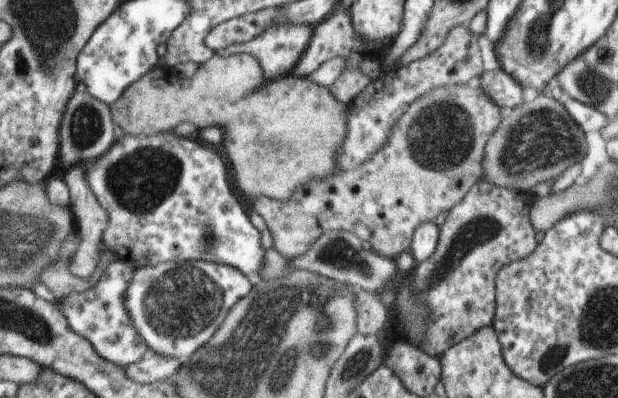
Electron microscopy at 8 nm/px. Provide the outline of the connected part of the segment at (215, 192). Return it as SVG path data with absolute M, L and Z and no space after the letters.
M172 132L139 136L125 134L88 167L88 175L94 193L111 217L103 235L106 247L114 249L136 268L170 260L206 260L231 265L242 275L255 278L265 266L266 249L262 247L260 232L246 219L238 199L232 195L222 159L198 140L180 138Z

